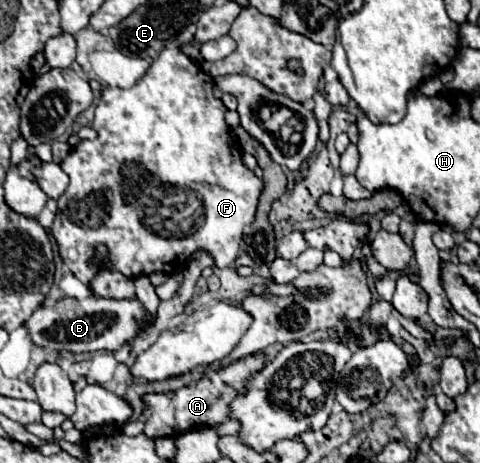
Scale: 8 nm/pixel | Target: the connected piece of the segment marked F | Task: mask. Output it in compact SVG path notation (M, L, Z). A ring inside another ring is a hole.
M166 48L136 86L128 90L106 88L102 92L93 120L93 125L99 126L98 138L80 140L60 164L70 176L70 186L58 200L60 228L54 238L64 264L78 280L90 284L96 276L98 266L92 262L98 244L108 248L108 268L128 278L148 276L152 272L174 274L178 268L184 268L188 258L198 250L206 250L218 268L226 268L236 260L244 224L250 224L256 216L264 180L244 166L232 130L224 120L226 106L212 94L212 88L212 76L178 48ZM126 190L134 190L134 196L128 198ZM194 190L202 198L198 198ZM136 204L142 208L144 216L138 214Z

